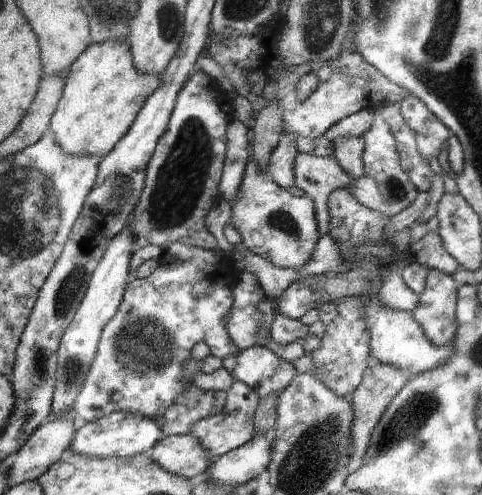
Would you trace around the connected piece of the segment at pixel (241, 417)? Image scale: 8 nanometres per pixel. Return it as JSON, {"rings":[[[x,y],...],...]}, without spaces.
{"rings":[[[235,381],[226,392],[226,403],[221,412],[216,412],[198,420],[190,432],[197,440],[200,440],[201,446],[205,449],[207,456],[215,460],[223,456],[226,452],[243,446],[255,436],[254,432],[254,414],[259,404],[259,396],[244,382]]]}

